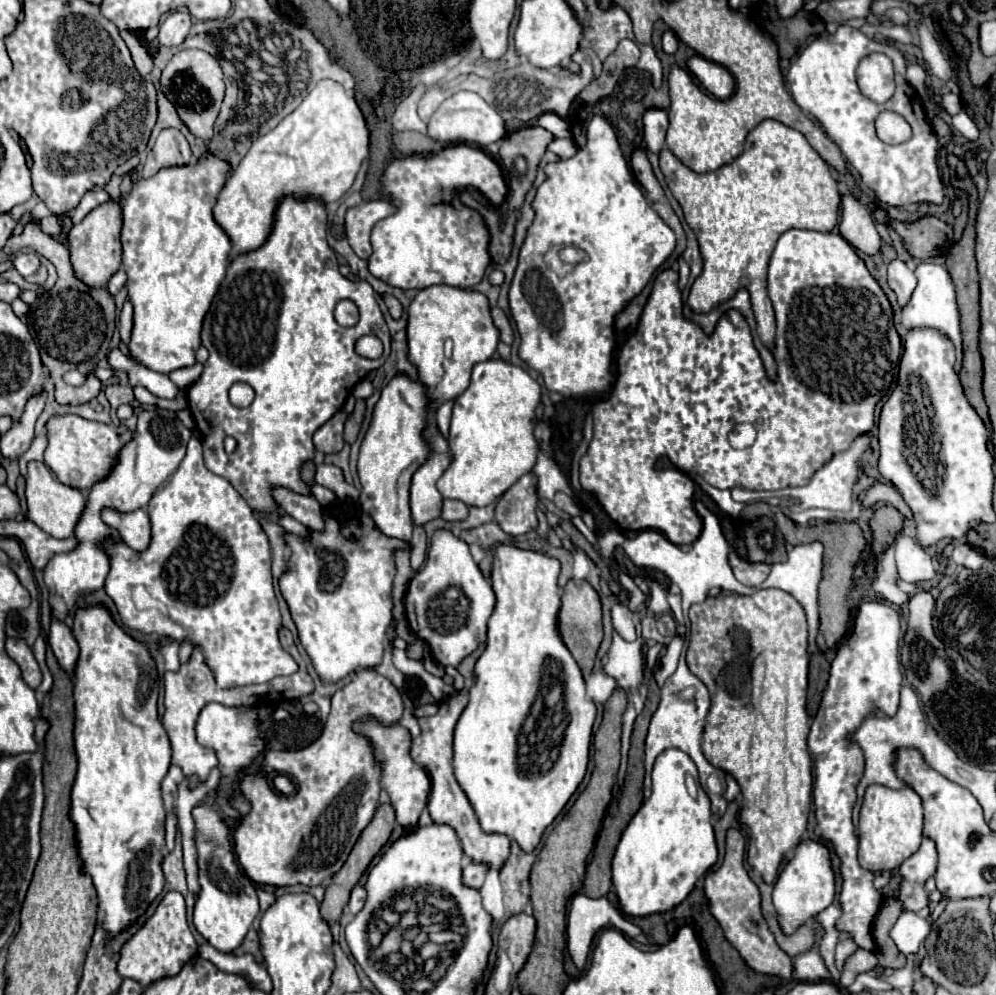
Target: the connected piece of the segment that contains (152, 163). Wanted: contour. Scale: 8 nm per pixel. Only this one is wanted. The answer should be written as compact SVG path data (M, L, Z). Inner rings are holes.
M163 129L151 149L151 157L147 157L143 165L143 179L155 175L159 169L173 165L189 165L191 163L191 147L187 139L177 129Z

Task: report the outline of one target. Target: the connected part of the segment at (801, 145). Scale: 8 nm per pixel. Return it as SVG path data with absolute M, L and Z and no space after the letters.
M775 119L761 121L747 135L745 151L717 171L695 173L669 149L659 153L659 161L667 187L671 187L673 197L679 201L703 257L703 273L691 287L689 307L693 313L709 313L739 289L747 289L753 301L759 337L773 351L775 313L767 295L767 263L777 239L785 231L831 231L837 225L841 197L829 165L799 131Z

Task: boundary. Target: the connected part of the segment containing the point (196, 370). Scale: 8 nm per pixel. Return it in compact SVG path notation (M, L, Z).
M195 363L191 367L183 367L183 369L177 369L173 373L169 373L169 379L179 387L179 389L187 389L189 385L193 385L199 377L201 377L201 371L203 371L203 365L201 363Z

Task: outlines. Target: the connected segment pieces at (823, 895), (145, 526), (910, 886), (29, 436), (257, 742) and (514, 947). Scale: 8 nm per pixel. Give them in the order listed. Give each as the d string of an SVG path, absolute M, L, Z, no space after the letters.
M801 841L795 849L793 859L781 871L775 889L773 889L773 905L779 917L779 927L785 935L793 935L797 927L807 923L809 919L817 917L825 911L835 897L835 875L831 869L829 849L817 841Z
M103 509L101 519L105 525L109 525L113 531L117 531L119 537L135 551L143 551L151 541L149 515L143 509L137 509L133 513Z
M925 837L919 851L913 853L899 867L899 873L903 875L903 883L899 889L899 901L903 903L905 911L917 913L923 907L927 907L929 899L927 899L927 891L925 891L923 883L931 875L935 875L935 867L937 867L937 847L935 847L933 839Z
M41 391L41 393L33 395L27 401L21 419L17 423L13 423L13 427L1 437L1 451L3 451L5 457L17 459L29 449L29 445L33 441L33 427L35 427L37 417L43 411L45 399L47 399L47 391Z
M209 703L197 721L197 741L205 747L217 751L221 769L221 797L231 797L233 789L229 781L235 781L241 769L247 769L251 761L265 749L265 737L257 729L257 711L249 707L225 707L219 703Z
M517 913L511 915L499 935L499 951L505 951L513 963L513 973L517 975L533 947L533 937L535 937L535 919L527 913Z

